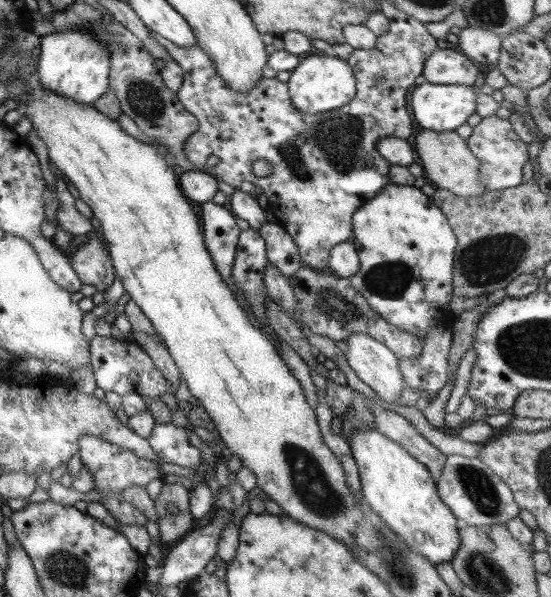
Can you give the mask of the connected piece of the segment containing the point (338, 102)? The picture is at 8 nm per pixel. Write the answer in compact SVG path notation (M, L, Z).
M308 55L288 75L286 80L291 104L301 112L317 114L345 106L356 97L356 78L352 66L335 56Z

